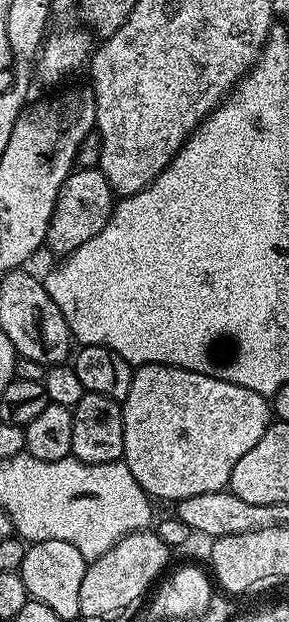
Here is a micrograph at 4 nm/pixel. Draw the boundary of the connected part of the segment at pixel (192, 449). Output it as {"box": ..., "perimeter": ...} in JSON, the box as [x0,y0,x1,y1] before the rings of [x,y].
{"box":[121,362,273,504],"perimeter":[[[150,362],[132,373],[129,392],[121,405],[125,432],[122,461],[127,463],[129,472],[133,472],[133,480],[141,484],[148,496],[155,500],[164,498],[169,504],[202,493],[227,490],[233,464],[237,464],[237,460],[265,436],[273,421],[272,407],[264,395],[241,388],[241,384],[229,384],[185,368],[162,366],[160,362]]]}

